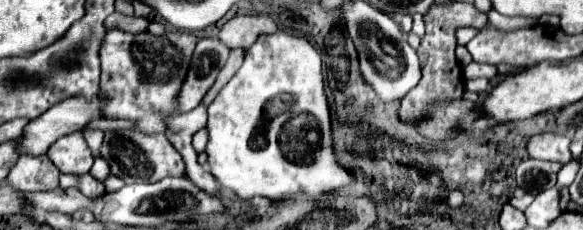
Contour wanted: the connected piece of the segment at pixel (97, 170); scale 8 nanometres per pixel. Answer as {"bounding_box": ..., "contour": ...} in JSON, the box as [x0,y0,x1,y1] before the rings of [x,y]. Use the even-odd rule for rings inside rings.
{"bounding_box":[90,158,110,182],"contour":[[[96,158],[96,160],[94,160],[94,166],[90,168],[90,174],[96,176],[100,182],[106,180],[108,174],[110,174],[110,166],[108,166],[108,162],[102,160],[102,158]]]}

